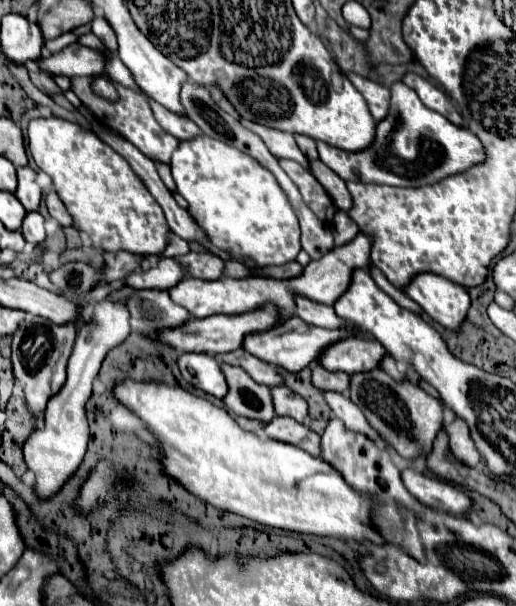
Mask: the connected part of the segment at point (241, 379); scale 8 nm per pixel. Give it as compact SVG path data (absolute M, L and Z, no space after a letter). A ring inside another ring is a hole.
M222 365L222 373L228 381L228 395L224 397L224 403L230 411L248 419L264 421L264 423L268 423L274 417L272 395L268 385L258 385L240 367Z

